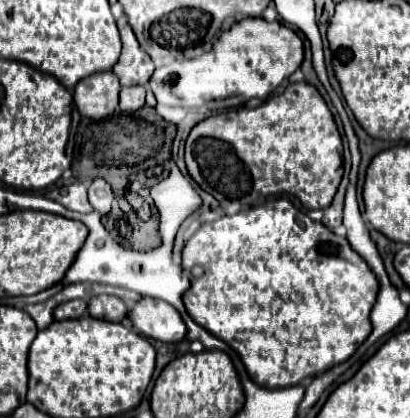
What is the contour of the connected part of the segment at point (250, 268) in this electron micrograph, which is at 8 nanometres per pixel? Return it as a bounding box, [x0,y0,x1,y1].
[181,197,379,387]

